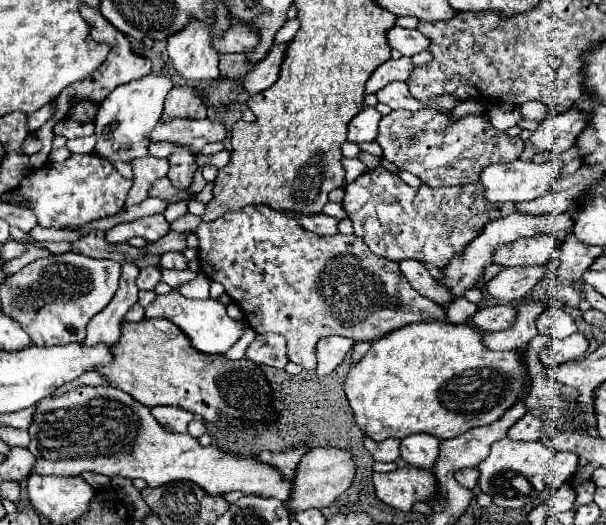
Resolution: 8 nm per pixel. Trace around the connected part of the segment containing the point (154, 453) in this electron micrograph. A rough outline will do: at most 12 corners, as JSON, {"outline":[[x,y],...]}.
{"outline":[[114,386],[42,398],[36,474],[288,500],[256,458],[172,434]]}

